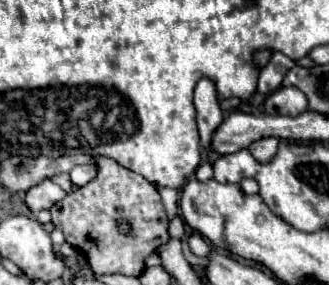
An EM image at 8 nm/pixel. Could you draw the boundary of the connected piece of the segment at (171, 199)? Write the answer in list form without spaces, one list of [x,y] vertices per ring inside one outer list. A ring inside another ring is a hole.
[[[155,186],[161,200],[163,200],[163,206],[165,206],[165,212],[167,212],[167,218],[173,220],[179,212],[179,206],[177,206],[177,200],[179,200],[179,192],[177,190],[169,190],[169,188],[163,188],[163,186]]]

